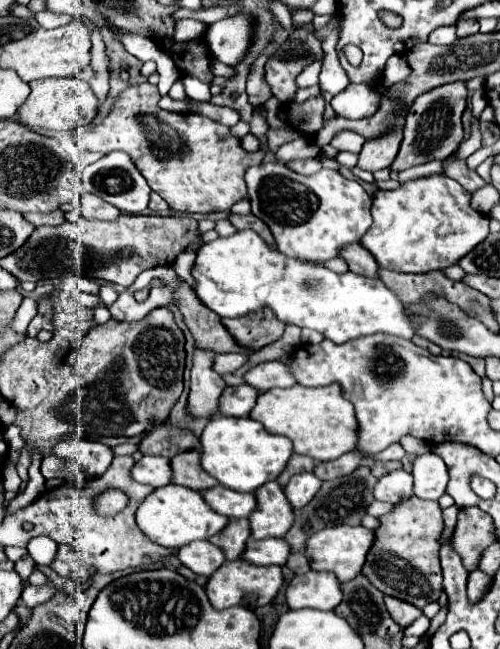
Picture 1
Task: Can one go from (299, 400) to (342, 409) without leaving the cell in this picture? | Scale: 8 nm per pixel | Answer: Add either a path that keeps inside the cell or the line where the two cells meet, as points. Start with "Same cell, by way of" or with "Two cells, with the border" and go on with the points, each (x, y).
Same cell, by way of (339, 406)

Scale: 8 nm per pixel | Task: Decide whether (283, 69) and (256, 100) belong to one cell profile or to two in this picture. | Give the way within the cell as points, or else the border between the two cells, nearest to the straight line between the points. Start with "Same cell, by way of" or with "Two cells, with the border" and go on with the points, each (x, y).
Two cells, with the border (264, 62), (264, 77), (267, 81), (267, 84), (269, 84), (270, 86), (271, 95)

